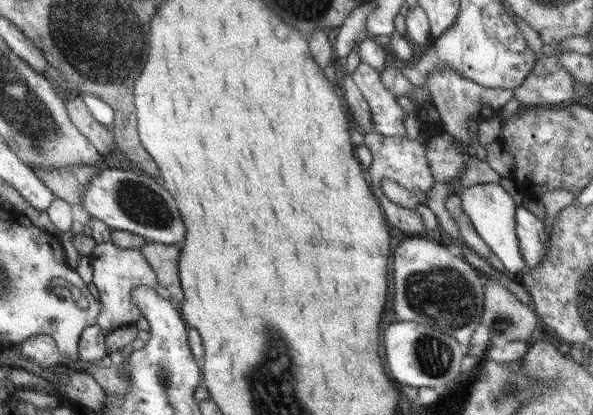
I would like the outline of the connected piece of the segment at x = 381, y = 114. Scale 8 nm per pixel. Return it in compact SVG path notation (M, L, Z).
M360 62L351 75L360 88L372 112L374 132L386 137L404 137L404 109L396 103L396 93L382 83L381 72L368 63Z

